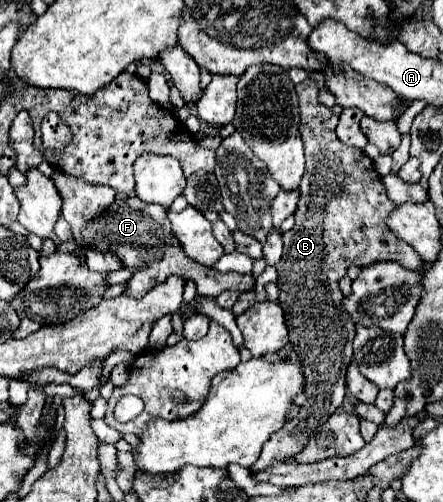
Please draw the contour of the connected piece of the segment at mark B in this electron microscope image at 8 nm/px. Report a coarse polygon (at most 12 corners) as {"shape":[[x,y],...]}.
{"shape":[[295,85],[307,167],[275,265],[307,403],[251,471],[293,457],[345,397],[351,265],[421,265],[387,231],[373,161]]}

